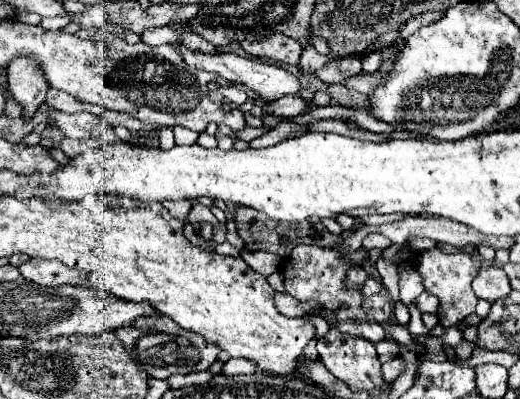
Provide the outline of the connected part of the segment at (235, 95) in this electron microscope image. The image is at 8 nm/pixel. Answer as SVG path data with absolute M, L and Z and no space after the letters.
M228 86L224 88L224 96L232 102L232 104L244 104L248 100L248 94L236 86Z

